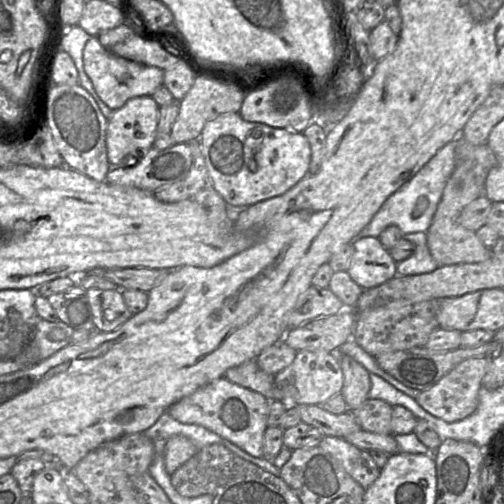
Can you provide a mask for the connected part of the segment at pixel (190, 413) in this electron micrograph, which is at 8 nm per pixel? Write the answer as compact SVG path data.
M221 377L174 403L167 412L178 422L201 425L251 456L263 458L269 403L262 394Z

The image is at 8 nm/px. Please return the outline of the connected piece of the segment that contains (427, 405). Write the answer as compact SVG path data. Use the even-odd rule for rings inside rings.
M469 358L459 363L434 386L421 391L416 401L431 415L446 422L456 422L470 416L478 407L478 395L486 372L486 358Z

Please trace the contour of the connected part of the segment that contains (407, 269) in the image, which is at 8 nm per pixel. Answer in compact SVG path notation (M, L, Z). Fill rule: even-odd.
M426 232L404 234L404 238L412 242L415 249L409 258L396 263L397 275L431 273L439 268L439 265L430 254Z

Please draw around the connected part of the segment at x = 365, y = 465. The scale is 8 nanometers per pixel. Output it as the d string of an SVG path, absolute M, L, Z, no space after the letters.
M324 436L319 446L339 461L345 471L364 489L371 486L380 470L368 451L358 448L344 438Z

